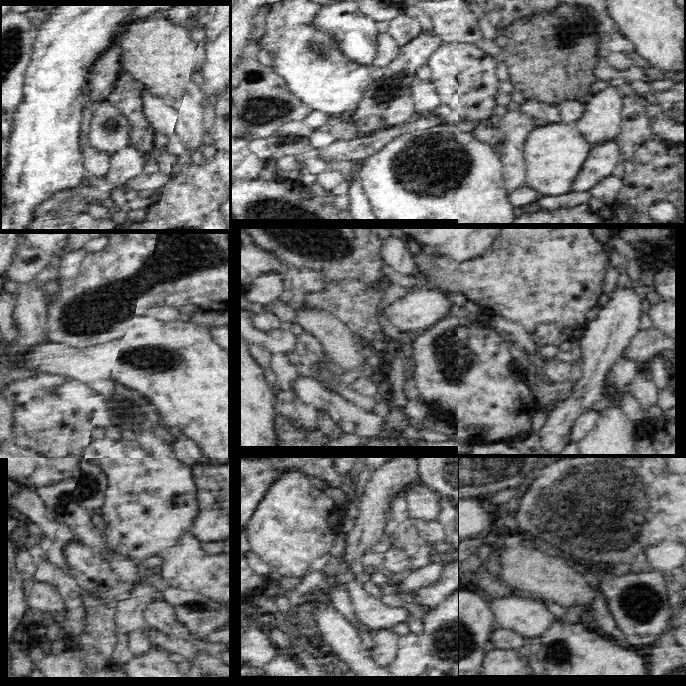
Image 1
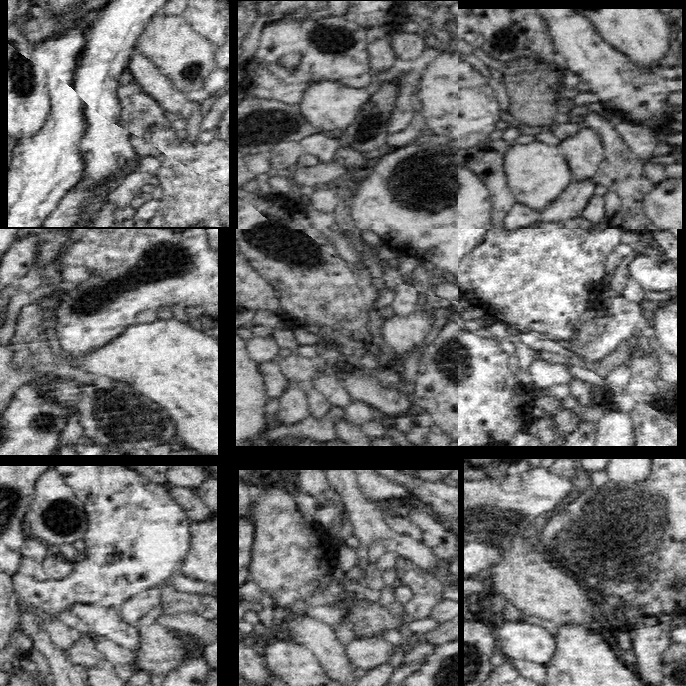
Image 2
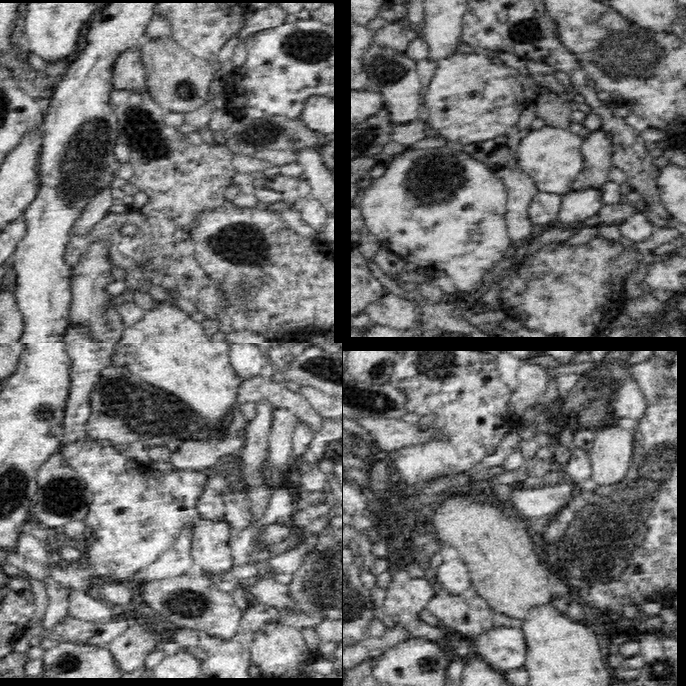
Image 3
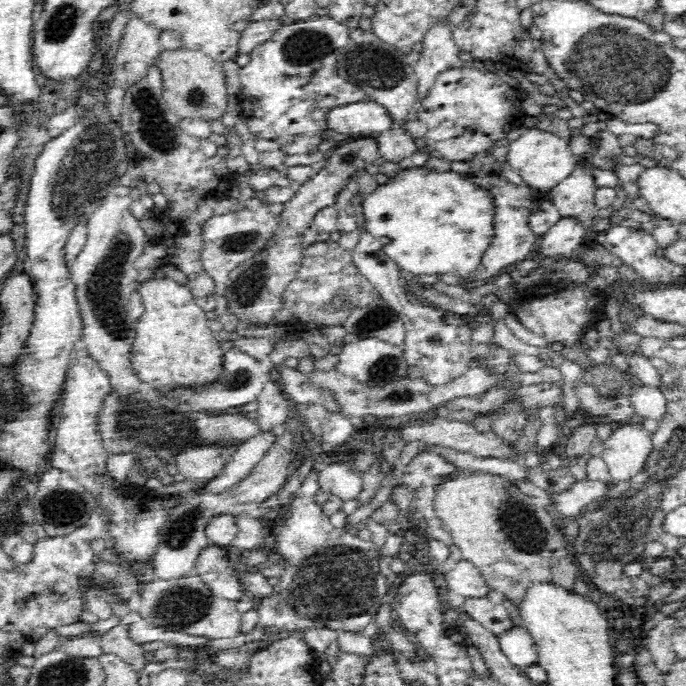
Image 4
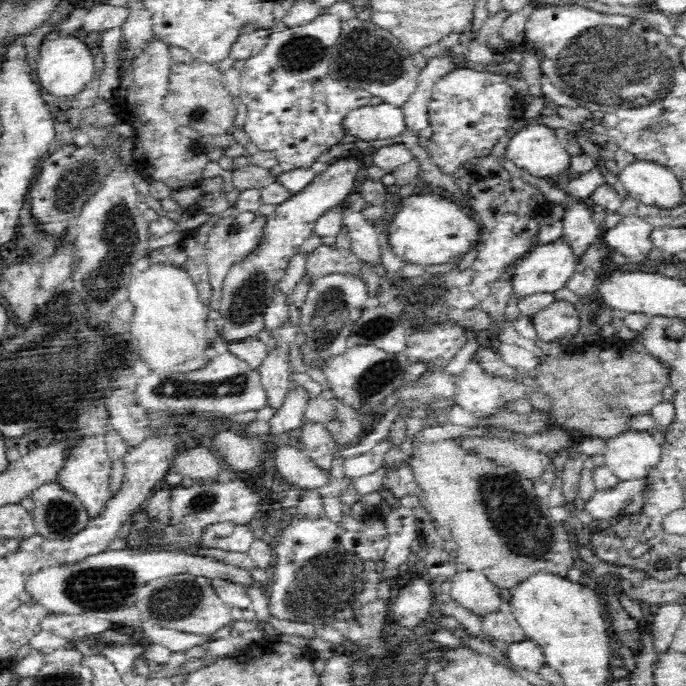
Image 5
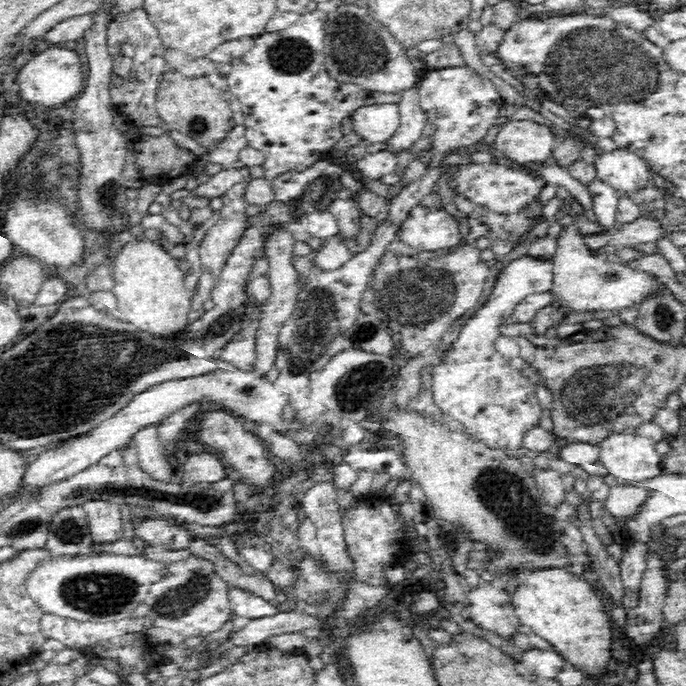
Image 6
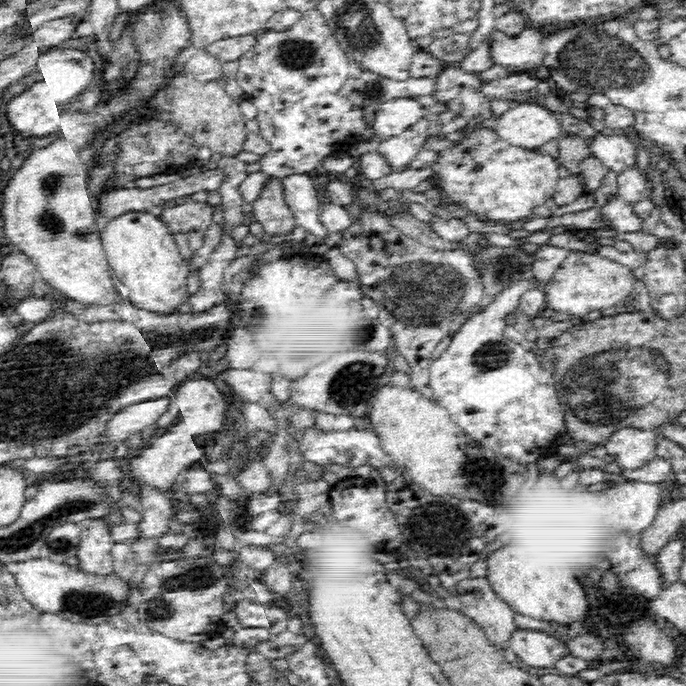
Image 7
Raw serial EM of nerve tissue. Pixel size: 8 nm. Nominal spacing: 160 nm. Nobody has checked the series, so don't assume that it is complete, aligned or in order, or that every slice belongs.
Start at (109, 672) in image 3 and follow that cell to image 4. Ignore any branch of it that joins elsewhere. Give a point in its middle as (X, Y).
(68, 684)

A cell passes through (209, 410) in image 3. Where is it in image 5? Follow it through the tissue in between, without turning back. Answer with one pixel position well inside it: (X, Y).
(169, 321)

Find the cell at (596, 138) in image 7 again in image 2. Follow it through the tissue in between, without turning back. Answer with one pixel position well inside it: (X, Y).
(675, 206)

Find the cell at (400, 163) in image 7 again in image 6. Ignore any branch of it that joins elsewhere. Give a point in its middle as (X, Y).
(414, 119)

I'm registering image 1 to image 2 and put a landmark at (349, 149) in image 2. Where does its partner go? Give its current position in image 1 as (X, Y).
(354, 133)

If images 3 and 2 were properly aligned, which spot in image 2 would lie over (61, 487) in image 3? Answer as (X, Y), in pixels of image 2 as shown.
(57, 508)

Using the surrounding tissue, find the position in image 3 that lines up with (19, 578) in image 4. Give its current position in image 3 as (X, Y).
(18, 569)

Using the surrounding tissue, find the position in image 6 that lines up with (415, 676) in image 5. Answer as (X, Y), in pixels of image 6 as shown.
(424, 680)

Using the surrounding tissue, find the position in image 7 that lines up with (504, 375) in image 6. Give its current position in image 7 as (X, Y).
(509, 367)

